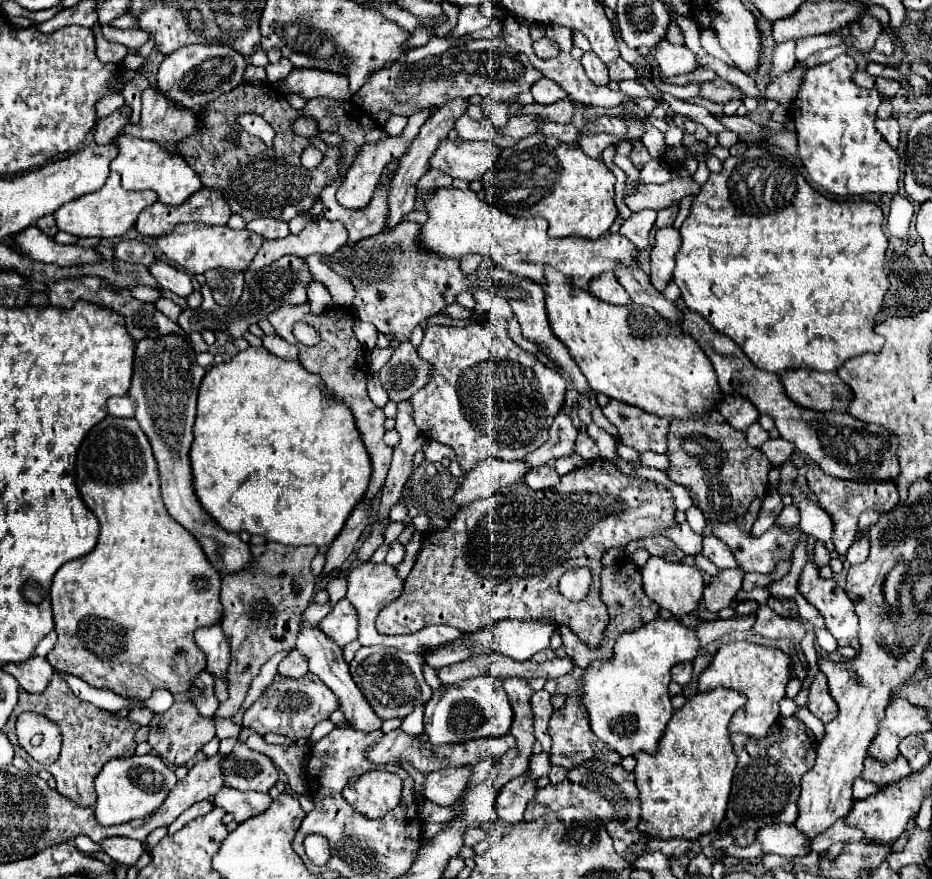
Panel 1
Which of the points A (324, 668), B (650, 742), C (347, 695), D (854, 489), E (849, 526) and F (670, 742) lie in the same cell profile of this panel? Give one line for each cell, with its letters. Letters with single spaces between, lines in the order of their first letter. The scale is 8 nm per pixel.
A C
B
D E
F

